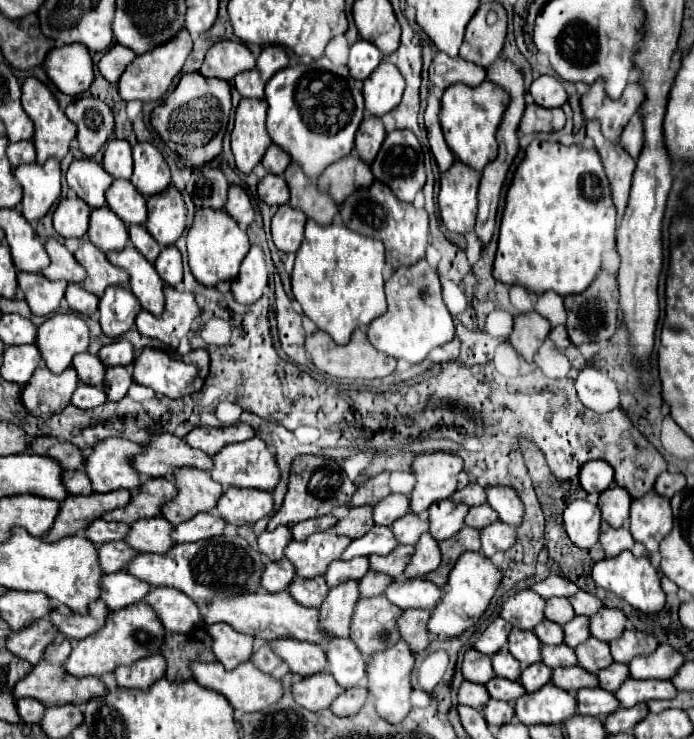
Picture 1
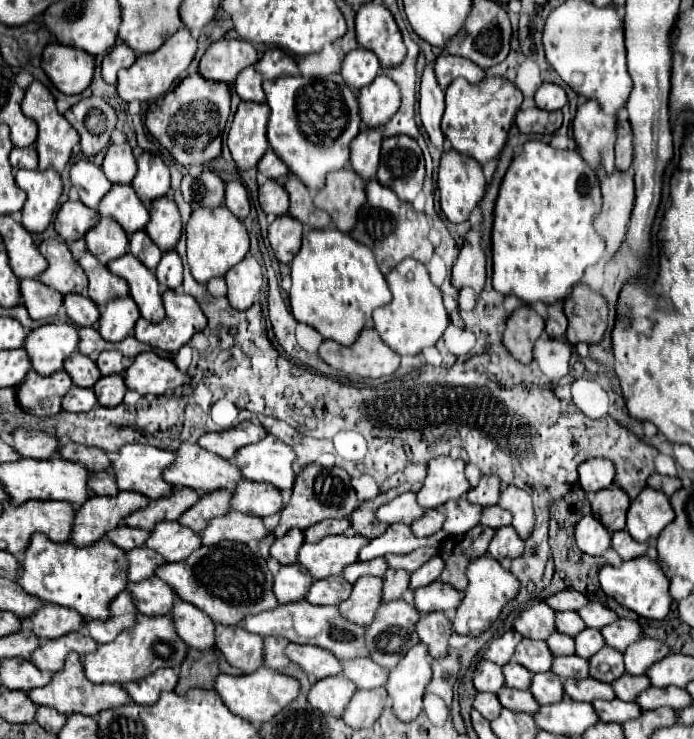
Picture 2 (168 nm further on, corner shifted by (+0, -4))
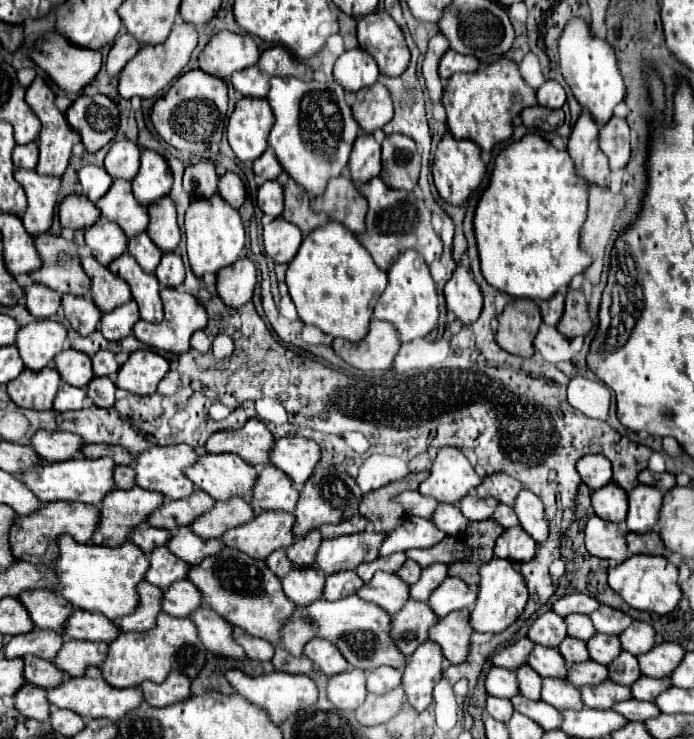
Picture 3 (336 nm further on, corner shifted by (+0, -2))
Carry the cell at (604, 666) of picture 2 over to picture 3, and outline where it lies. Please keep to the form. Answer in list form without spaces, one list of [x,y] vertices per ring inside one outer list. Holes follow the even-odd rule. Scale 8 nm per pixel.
[[[622,650],[618,658],[614,658],[610,664],[608,664],[608,678],[612,682],[618,682],[618,684],[626,684],[630,686],[632,682],[636,682],[640,678],[640,670],[638,670],[638,660],[636,656],[632,656],[630,652]]]

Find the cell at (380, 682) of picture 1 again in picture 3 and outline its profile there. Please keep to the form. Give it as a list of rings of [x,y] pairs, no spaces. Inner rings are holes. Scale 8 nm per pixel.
[[[428,640],[416,648],[404,668],[402,690],[408,704],[418,712],[424,712],[432,702],[432,688],[442,678],[442,658],[440,646]]]

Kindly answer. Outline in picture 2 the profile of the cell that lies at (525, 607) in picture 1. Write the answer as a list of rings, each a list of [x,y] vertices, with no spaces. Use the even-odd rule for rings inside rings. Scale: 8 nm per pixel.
[[[538,602],[526,608],[514,622],[514,628],[530,640],[548,640],[552,632],[556,632],[554,624],[556,612],[546,606],[546,602]]]

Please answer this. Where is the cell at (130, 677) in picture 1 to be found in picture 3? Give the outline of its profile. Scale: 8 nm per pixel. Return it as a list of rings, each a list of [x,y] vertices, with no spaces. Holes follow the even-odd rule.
[[[170,672],[162,684],[154,684],[146,680],[138,688],[142,690],[144,700],[150,706],[162,708],[162,706],[168,706],[176,700],[184,700],[190,696],[190,678],[180,672]]]

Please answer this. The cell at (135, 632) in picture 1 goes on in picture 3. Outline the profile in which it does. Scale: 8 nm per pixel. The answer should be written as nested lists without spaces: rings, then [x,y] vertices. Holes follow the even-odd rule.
[[[158,614],[156,626],[146,632],[122,632],[108,650],[104,664],[100,666],[102,678],[114,688],[138,686],[144,680],[162,682],[170,670],[178,670],[188,678],[194,678],[206,662],[206,648],[196,636],[196,626],[190,618],[174,618],[168,614]]]

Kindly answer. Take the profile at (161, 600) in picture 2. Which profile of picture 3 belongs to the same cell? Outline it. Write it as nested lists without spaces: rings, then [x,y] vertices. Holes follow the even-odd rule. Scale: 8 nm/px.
[[[174,582],[172,586],[164,588],[164,598],[162,598],[162,612],[170,614],[170,616],[188,616],[192,614],[198,606],[202,606],[198,588],[188,582]]]

